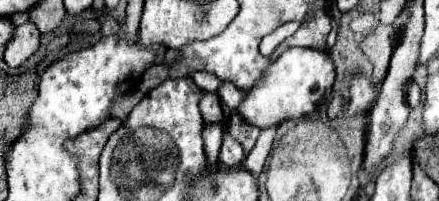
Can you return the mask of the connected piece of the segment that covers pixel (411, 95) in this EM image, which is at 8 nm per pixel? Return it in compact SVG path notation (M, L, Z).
M408 82L408 84L406 84L406 102L414 108L420 100L422 100L422 92L420 92L420 88L416 86L416 82Z

